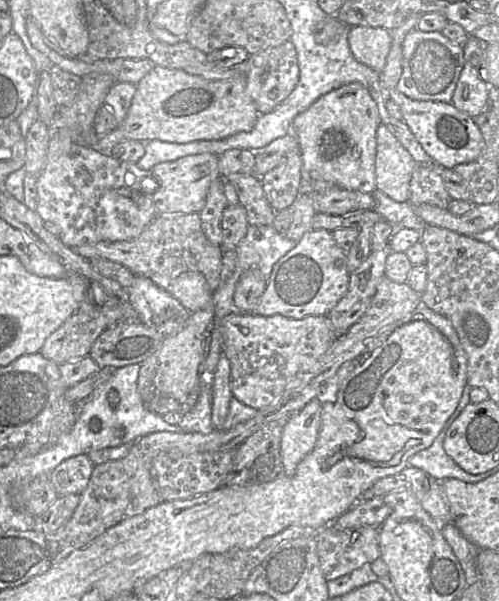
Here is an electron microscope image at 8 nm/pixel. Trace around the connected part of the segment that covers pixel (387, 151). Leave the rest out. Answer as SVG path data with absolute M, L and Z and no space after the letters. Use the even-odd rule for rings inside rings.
M383 124L377 128L376 141L376 190L396 202L409 202L410 181L417 163Z

